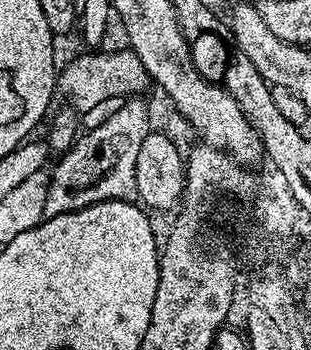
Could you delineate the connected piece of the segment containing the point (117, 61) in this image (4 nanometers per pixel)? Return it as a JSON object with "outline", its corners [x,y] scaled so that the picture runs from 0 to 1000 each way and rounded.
{"outline":[[[415,134],[379,140],[370,151],[315,151],[305,163],[251,163],[241,174],[225,174],[212,189],[196,189],[193,206],[180,220],[180,266],[190,280],[203,277],[209,297],[254,329],[273,329],[299,317],[312,300],[328,300],[338,289],[354,289],[363,277],[376,283],[418,283],[434,271],[457,271],[469,243],[486,240],[482,217],[463,203],[463,180]]]}

